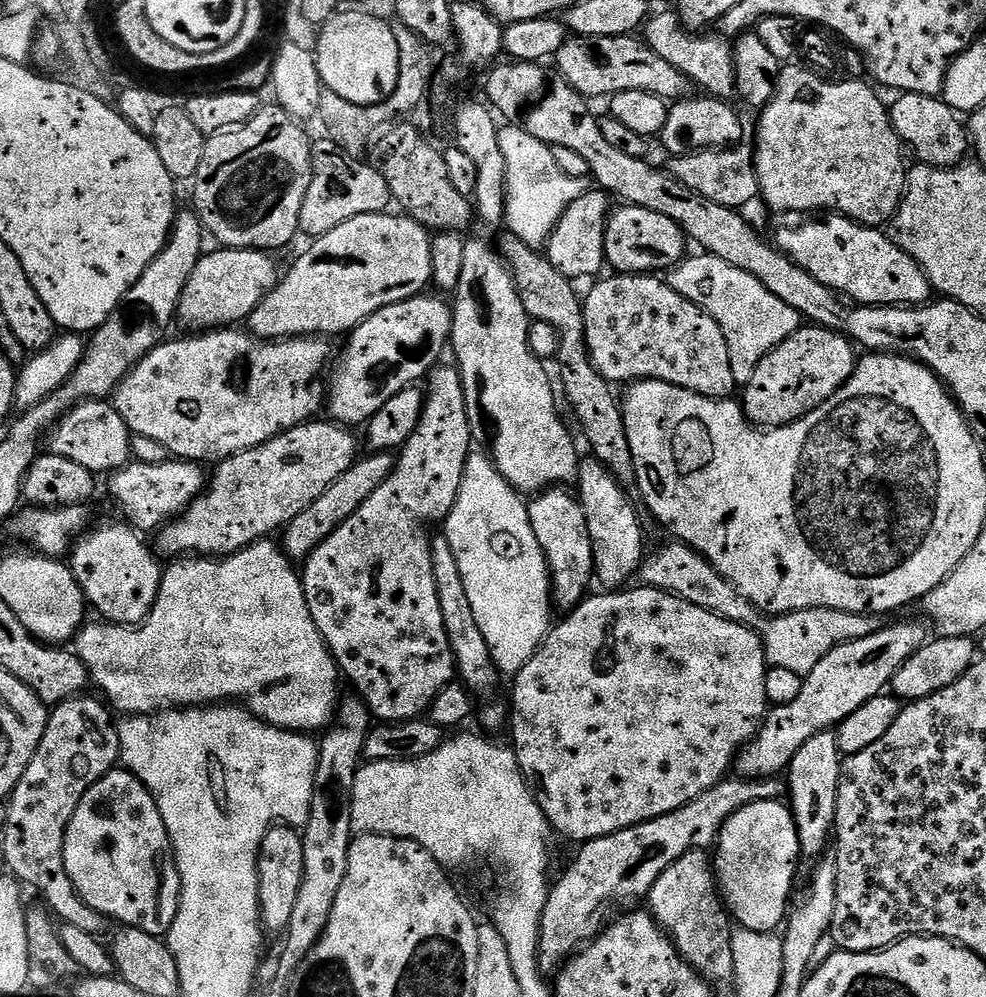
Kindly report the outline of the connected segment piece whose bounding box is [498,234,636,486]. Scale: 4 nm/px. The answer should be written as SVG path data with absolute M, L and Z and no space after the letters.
M504 234L500 244L498 243L498 251L512 271L516 289L522 298L522 306L526 306L526 314L533 321L541 320L554 326L558 337L554 360L555 363L560 363L558 384L562 389L563 399L564 396L568 399L584 427L584 436L592 447L591 455L609 468L619 484L635 485L636 471L634 458L630 454L630 438L626 438L624 410L618 396L612 393L613 385L594 366L588 353L584 333L584 306L581 293L576 293L577 285L558 270L554 270L543 251L531 248L526 242L522 242L522 238Z

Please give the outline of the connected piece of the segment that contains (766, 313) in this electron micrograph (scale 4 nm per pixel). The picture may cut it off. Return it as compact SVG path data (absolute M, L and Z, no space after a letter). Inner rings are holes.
M689 255L667 273L668 285L682 298L690 298L690 302L704 308L722 326L730 350L730 370L737 385L743 386L750 382L758 362L802 327L802 318L782 298L774 298L754 274L746 274L746 270L738 270L738 266L730 266L717 256L696 255L700 256Z

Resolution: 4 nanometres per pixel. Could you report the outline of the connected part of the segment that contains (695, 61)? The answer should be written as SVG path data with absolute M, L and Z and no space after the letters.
M675 11L660 12L649 15L642 28L642 39L658 58L670 62L674 70L678 70L696 87L701 88L701 93L725 102L731 101L736 93L736 79L734 78L734 54L732 44L719 34L701 34L689 32L680 22L680 17Z

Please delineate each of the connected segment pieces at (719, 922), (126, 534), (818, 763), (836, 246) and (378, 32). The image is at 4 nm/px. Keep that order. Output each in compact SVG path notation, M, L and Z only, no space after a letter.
M697 850L682 854L654 882L646 897L647 907L672 938L686 963L692 965L705 980L732 980L734 954L732 953L733 921L721 897L716 882L714 860L707 851Z
M119 523L85 531L71 549L70 567L78 586L84 591L85 601L91 607L93 604L105 621L139 626L158 598L162 564L152 557L153 549L144 545L145 537L141 533L127 523Z
M835 731L819 732L802 745L802 750L794 754L786 769L786 796L790 801L792 817L798 830L801 857L825 855L824 847L829 847L830 833L836 823L836 799L842 753L836 741Z
M824 214L819 218L808 218L805 224L797 228L780 228L774 235L774 243L802 270L814 274L818 282L822 282L841 297L849 296L852 302L860 306L919 306L933 299L934 289L926 274L899 246L893 242L891 235L885 234L880 228L867 228L848 216Z
M337 11L319 29L320 37L314 43L314 55L320 82L325 88L334 90L346 102L354 102L358 106L370 106L380 104L384 100L389 100L398 86L400 77L400 42L392 33L392 25L386 19L379 20L376 16L371 16L368 12L344 12Z

